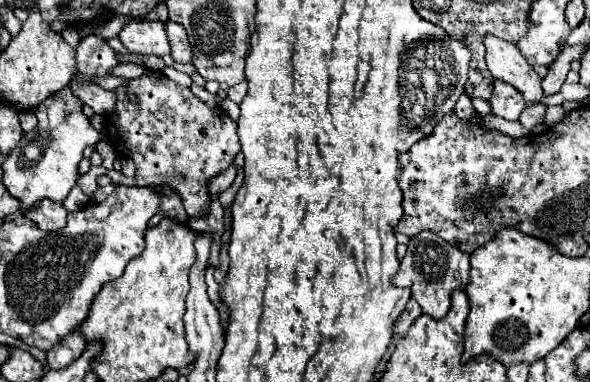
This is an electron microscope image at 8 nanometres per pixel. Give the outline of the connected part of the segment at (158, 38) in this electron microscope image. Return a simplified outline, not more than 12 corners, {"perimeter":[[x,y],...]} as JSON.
{"perimeter":[[129,22],[119,38],[133,54],[165,56],[165,22]]}

